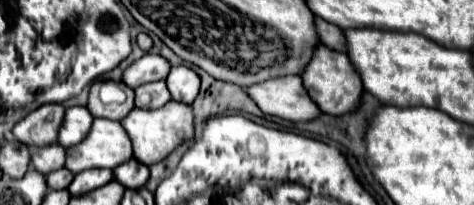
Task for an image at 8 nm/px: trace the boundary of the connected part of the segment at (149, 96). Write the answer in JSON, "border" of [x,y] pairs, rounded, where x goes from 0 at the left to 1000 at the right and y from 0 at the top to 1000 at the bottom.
{"border":[[[346,395],[308,405],[308,415],[287,424],[283,444],[287,444],[287,522],[291,532],[333,532],[363,483]]]}

